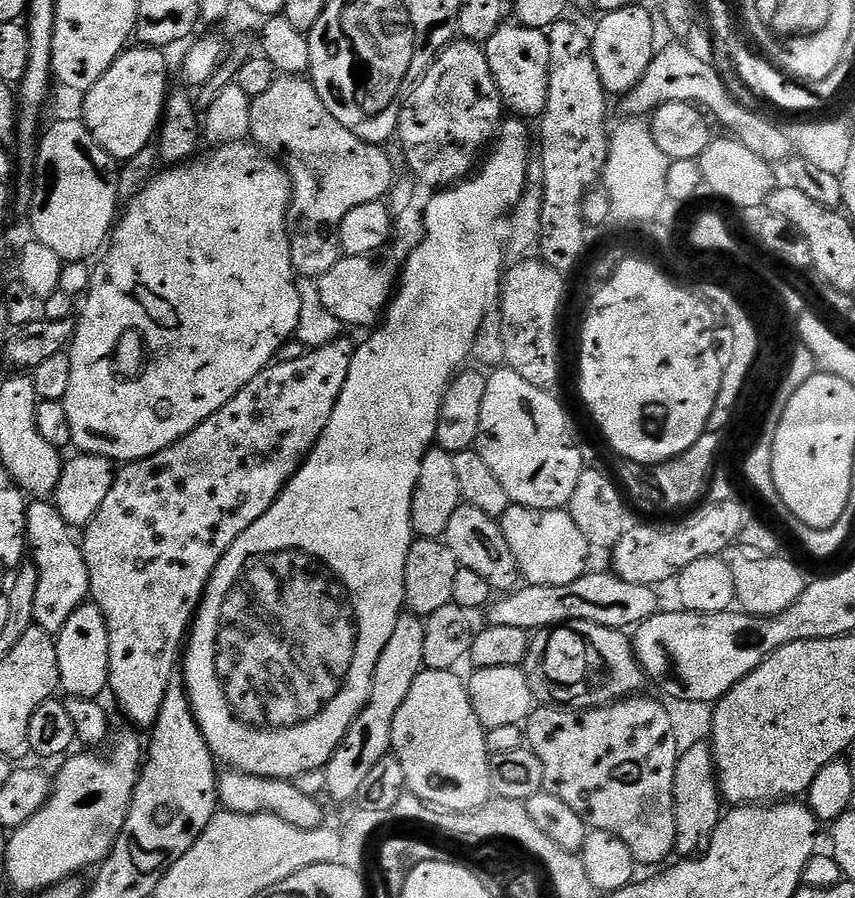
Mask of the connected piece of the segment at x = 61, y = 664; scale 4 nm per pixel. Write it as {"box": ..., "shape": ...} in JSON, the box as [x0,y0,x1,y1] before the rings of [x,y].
{"box":[55,602,110,700],"shape":[[[91,602],[78,606],[78,610],[70,614],[70,622],[62,626],[55,641],[58,650],[58,674],[63,695],[77,696],[86,700],[103,697],[108,687],[110,638],[106,630],[106,618],[99,606]]]}

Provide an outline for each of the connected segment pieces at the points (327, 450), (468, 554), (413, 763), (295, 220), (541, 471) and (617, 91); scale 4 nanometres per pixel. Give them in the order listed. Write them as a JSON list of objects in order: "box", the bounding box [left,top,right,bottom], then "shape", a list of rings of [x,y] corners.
[{"box":[182,118,534,781],"shape":[[[520,118],[505,119],[500,125],[498,139],[491,145],[490,151],[483,157],[482,163],[473,171],[471,177],[437,191],[433,195],[436,197],[425,206],[424,210],[422,208],[424,226],[422,224],[420,241],[407,253],[408,261],[404,264],[404,273],[401,276],[399,273],[394,295],[388,301],[382,319],[367,333],[368,341],[364,345],[361,343],[352,355],[348,377],[342,386],[342,394],[338,394],[334,414],[330,414],[330,422],[326,422],[326,430],[322,430],[318,442],[312,447],[312,453],[304,459],[304,463],[288,481],[287,486],[280,491],[280,497],[272,503],[270,510],[266,510],[266,514],[262,514],[258,522],[251,524],[230,545],[208,580],[204,599],[201,600],[190,625],[186,651],[182,656],[182,671],[184,685],[188,687],[188,697],[198,726],[213,756],[221,765],[228,764],[224,766],[229,769],[245,772],[251,776],[291,781],[307,772],[323,769],[336,747],[342,742],[346,730],[350,730],[354,718],[358,718],[358,714],[370,698],[378,658],[382,658],[382,650],[386,650],[386,642],[390,642],[394,626],[398,626],[398,618],[406,608],[404,602],[406,558],[410,554],[410,546],[414,539],[412,499],[418,474],[422,470],[422,458],[429,448],[436,444],[439,410],[443,398],[458,370],[469,363],[479,328],[490,313],[494,297],[502,287],[506,271],[506,263],[504,264],[506,236],[503,231],[500,233],[500,219],[504,220],[512,212],[530,184],[528,151],[531,148],[533,151],[534,140],[533,137],[532,140],[528,137],[528,128],[524,124],[527,123]]]},{"box":[442,503,521,594],"shape":[[[461,503],[446,525],[442,543],[450,550],[450,554],[454,554],[461,568],[474,570],[474,574],[486,578],[493,593],[507,594],[521,583],[520,567],[510,550],[510,542],[506,542],[498,521],[482,514],[482,510],[474,510],[474,506]]]},{"box":[392,669,493,812],"shape":[[[427,669],[414,678],[414,686],[410,686],[410,694],[406,694],[406,702],[394,714],[392,727],[392,752],[404,771],[404,782],[407,791],[433,804],[436,808],[445,808],[448,812],[473,812],[493,799],[490,782],[490,753],[484,741],[485,728],[480,725],[474,714],[474,706],[468,697],[468,686],[463,679],[456,677],[455,671]]]},{"box":[250,75,394,278],"shape":[[[277,75],[276,81],[263,94],[255,96],[250,110],[250,140],[261,152],[283,164],[292,180],[292,205],[288,207],[288,241],[292,266],[300,276],[318,278],[340,261],[340,227],[342,218],[358,206],[375,200],[383,201],[391,193],[394,183],[392,160],[378,144],[371,144],[358,134],[346,130],[318,98],[318,90],[311,79],[304,76]]]},{"box":[475,368,586,512],"shape":[[[513,368],[495,369],[487,379],[475,442],[482,462],[486,462],[494,478],[502,482],[502,490],[506,490],[512,504],[543,512],[563,509],[586,467],[584,452],[572,437],[567,410],[555,400],[552,392],[530,386]]]},{"box":[591,2,658,98],"shape":[[[634,2],[628,8],[619,8],[613,12],[604,12],[601,20],[597,22],[596,29],[591,29],[592,53],[594,54],[594,66],[598,66],[598,78],[602,78],[602,86],[609,97],[623,98],[628,95],[638,82],[646,74],[653,56],[658,51],[656,44],[656,24],[652,21],[652,16],[644,8],[639,8],[639,3]]]}]

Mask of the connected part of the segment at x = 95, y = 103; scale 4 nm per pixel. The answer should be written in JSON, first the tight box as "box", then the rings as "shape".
{"box":[82,46,170,162],"shape":[[[132,46],[120,53],[119,58],[112,63],[110,70],[94,82],[94,86],[83,93],[84,113],[82,119],[84,125],[90,130],[94,142],[102,146],[112,155],[117,162],[126,162],[138,155],[143,148],[153,143],[160,127],[160,121],[164,115],[164,101],[168,99],[170,83],[168,84],[168,60],[163,51],[158,48],[146,48],[143,46]]]}

